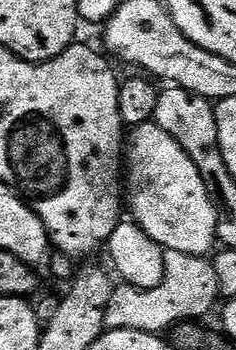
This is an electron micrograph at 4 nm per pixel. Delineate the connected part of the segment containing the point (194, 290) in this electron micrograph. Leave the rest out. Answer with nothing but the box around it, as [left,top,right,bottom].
[104,250,220,334]

